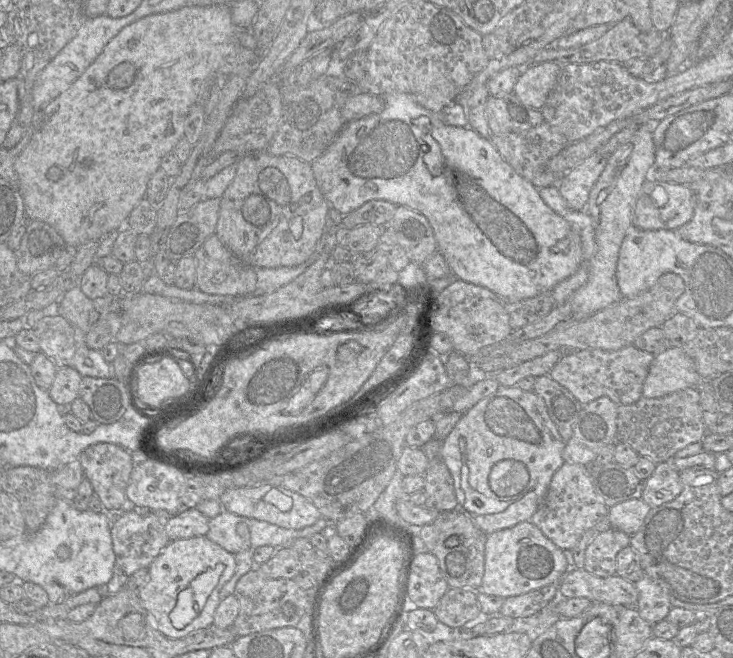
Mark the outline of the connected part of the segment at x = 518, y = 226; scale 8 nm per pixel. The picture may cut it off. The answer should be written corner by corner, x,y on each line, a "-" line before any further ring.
393,93
384,96
385,108
381,113
371,114
346,123
326,151
311,162
317,185
329,205
342,215
347,215
370,200
385,200
405,206
423,214
430,223
437,243
437,250
443,255
452,274
460,280
489,289
504,302
515,302
551,291
558,283
573,275
582,261
582,246
579,233
573,226
549,208
539,196
539,189
518,175
502,158
489,139
467,127
446,125
438,113
420,106
411,96

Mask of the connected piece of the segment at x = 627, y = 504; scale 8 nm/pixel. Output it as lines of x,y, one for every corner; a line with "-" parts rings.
631,499
609,508
611,527
629,536
634,535
644,523
651,507
640,499

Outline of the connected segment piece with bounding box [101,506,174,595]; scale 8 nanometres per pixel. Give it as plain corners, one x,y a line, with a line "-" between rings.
130,506
123,512
111,515
111,537
115,553
115,565
112,578
104,588
101,588
104,590
104,595
119,592
134,572
150,566
152,561
170,542
166,533
165,519
174,514
141,511

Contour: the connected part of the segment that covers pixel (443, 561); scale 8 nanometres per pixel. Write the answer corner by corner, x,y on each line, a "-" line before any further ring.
460,509
441,512
435,521
420,528
420,537
428,552
437,558
449,587
480,591
485,568
487,534
464,512

